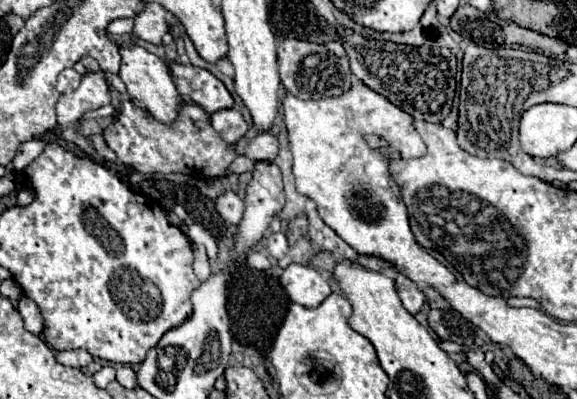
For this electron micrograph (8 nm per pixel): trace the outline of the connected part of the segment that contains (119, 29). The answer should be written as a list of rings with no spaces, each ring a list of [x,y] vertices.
[[[116,19],[116,21],[108,23],[106,31],[108,31],[108,35],[124,35],[124,33],[130,33],[132,27],[134,27],[132,19]]]

